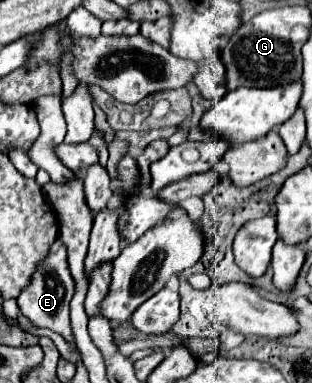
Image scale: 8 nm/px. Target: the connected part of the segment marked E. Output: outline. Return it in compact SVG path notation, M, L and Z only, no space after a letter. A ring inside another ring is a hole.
M53 242L49 248L49 254L37 264L37 268L31 276L31 282L23 288L17 302L19 302L21 312L35 326L59 332L67 342L73 344L73 334L71 334L71 326L69 326L69 302L71 302L73 292L75 292L75 286L73 286L73 278L69 274L69 266L67 266L67 250L65 250L63 242Z

